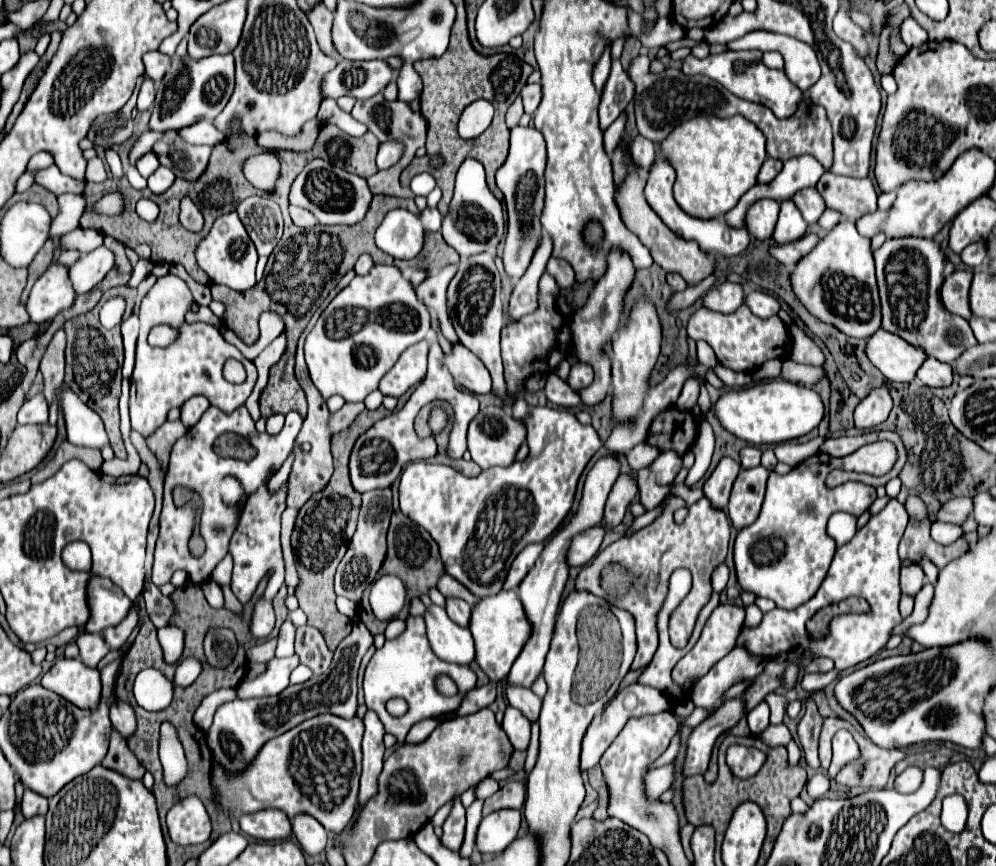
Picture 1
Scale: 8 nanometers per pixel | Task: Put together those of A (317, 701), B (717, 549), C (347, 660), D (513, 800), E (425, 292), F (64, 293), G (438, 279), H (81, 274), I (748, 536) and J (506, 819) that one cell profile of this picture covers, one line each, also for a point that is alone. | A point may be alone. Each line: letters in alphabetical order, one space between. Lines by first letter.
A C
B
D
E G
F
H
I
J

